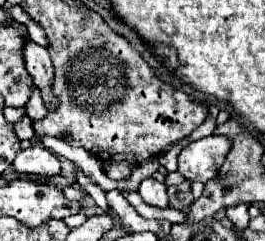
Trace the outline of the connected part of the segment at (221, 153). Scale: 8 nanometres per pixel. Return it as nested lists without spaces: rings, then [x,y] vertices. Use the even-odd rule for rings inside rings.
[[[208,136],[186,146],[178,156],[178,172],[194,182],[206,184],[216,178],[226,154],[230,152],[230,140],[226,136]]]

